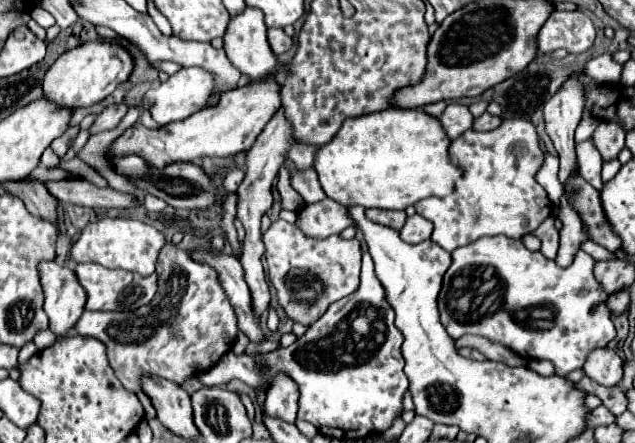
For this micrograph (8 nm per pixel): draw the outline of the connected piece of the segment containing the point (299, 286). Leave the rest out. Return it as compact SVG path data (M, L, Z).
M277 219L263 233L269 281L277 289L279 305L285 313L303 325L313 325L331 303L353 293L359 287L361 245L357 239L341 239L331 235L327 239L305 237L297 225Z

